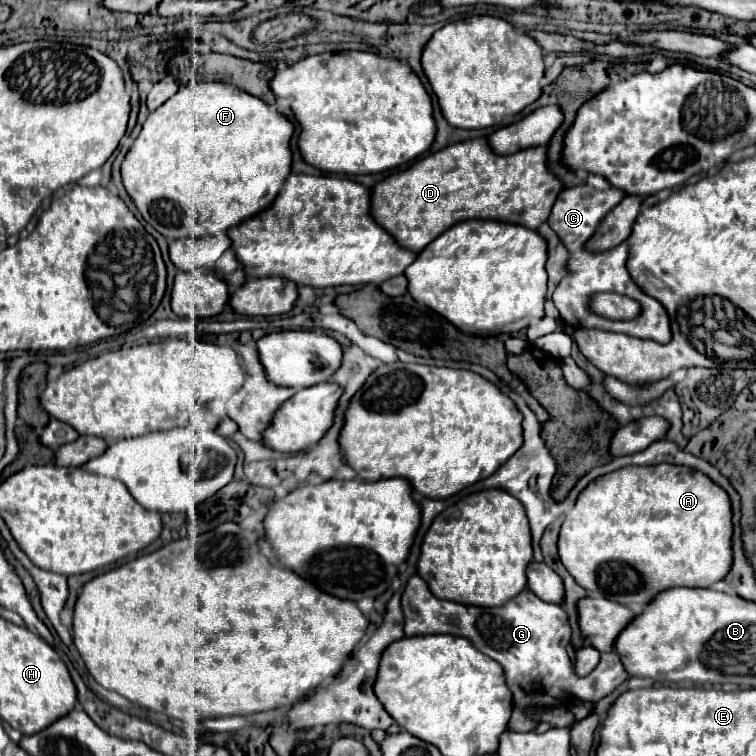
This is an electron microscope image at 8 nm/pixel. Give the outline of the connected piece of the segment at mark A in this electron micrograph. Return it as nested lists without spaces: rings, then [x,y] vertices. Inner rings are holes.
[[[656,464],[656,466],[626,466],[622,470],[610,472],[606,476],[600,476],[592,480],[578,496],[574,508],[566,514],[566,520],[560,530],[558,538],[558,552],[560,560],[566,566],[566,570],[574,576],[574,580],[594,598],[608,598],[618,604],[640,604],[648,606],[660,592],[674,588],[674,586],[698,586],[698,588],[710,588],[718,580],[724,580],[724,576],[730,572],[732,566],[732,506],[730,496],[722,486],[718,486],[714,480],[710,480],[706,474],[698,470],[690,470],[686,466],[674,466],[674,464]]]

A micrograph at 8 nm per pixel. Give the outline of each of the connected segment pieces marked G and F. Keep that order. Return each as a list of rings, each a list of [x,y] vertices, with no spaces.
[[[412,576],[402,594],[402,610],[404,610],[404,634],[412,636],[428,636],[428,634],[452,634],[468,638],[476,650],[496,660],[504,672],[506,682],[514,694],[514,710],[508,722],[510,732],[532,732],[540,724],[532,718],[530,708],[548,708],[560,706],[568,700],[582,702],[598,702],[608,696],[616,686],[628,680],[628,674],[618,658],[618,654],[604,654],[598,666],[586,676],[580,678],[574,672],[574,664],[566,652],[566,642],[572,634],[570,622],[562,606],[542,602],[530,590],[524,590],[510,602],[498,608],[478,608],[464,606],[450,600],[436,598],[428,584],[422,582],[420,576]]]
[[[192,80],[192,82],[190,82],[190,84],[186,84],[186,86],[182,86],[182,88],[180,88],[180,90],[178,90],[178,94],[174,94],[174,98],[170,98],[170,102],[166,102],[166,104],[162,104],[162,106],[160,106],[160,108],[158,108],[158,110],[154,110],[154,112],[150,112],[150,116],[148,116],[148,120],[146,120],[146,124],[144,124],[144,128],[142,128],[142,132],[140,132],[140,136],[138,136],[138,138],[136,138],[136,142],[134,142],[134,146],[132,146],[132,148],[130,148],[130,152],[128,152],[128,154],[126,154],[126,158],[124,158],[124,162],[122,162],[122,180],[124,180],[124,186],[126,186],[126,190],[128,190],[128,194],[130,194],[130,196],[132,196],[132,200],[134,200],[134,204],[136,204],[136,208],[138,208],[138,210],[140,210],[140,214],[142,214],[142,218],[144,218],[144,220],[146,220],[146,222],[148,222],[148,224],[150,224],[150,226],[154,226],[154,228],[156,228],[156,230],[158,230],[158,232],[160,232],[160,234],[162,234],[162,236],[166,236],[166,238],[168,238],[168,240],[178,240],[178,238],[186,238],[186,240],[184,240],[184,242],[182,242],[182,244],[184,244],[184,246],[182,246],[182,248],[180,248],[180,246],[178,246],[178,248],[174,248],[174,246],[172,246],[172,248],[170,248],[170,244],[169,244],[169,256],[170,256],[170,259],[171,259],[171,261],[172,261],[172,263],[173,263],[173,264],[174,264],[174,265],[175,265],[175,267],[176,267],[176,268],[178,268],[178,270],[181,270],[181,271],[185,271],[185,272],[188,272],[188,270],[182,270],[182,268],[180,268],[180,266],[176,266],[176,262],[174,262],[174,260],[172,260],[172,258],[186,258],[186,252],[194,252],[194,254],[196,254],[196,238],[204,238],[204,236],[216,236],[216,246],[228,246],[228,248],[229,248],[229,247],[230,247],[230,245],[231,245],[231,241],[229,241],[229,237],[228,237],[228,235],[227,235],[227,231],[226,231],[226,230],[228,230],[228,228],[232,228],[232,226],[238,226],[238,224],[242,224],[242,222],[244,222],[244,220],[246,220],[246,218],[252,218],[252,216],[256,216],[256,214],[258,214],[258,212],[262,212],[262,210],[266,210],[266,208],[270,208],[270,204],[272,204],[272,202],[274,202],[274,198],[276,198],[276,196],[278,196],[278,192],[280,192],[280,188],[282,188],[282,184],[284,184],[284,182],[286,182],[286,178],[288,178],[288,174],[290,174],[290,170],[292,170],[292,148],[290,148],[290,140],[292,140],[292,136],[294,136],[294,124],[292,124],[292,122],[290,122],[290,120],[288,120],[288,118],[286,118],[286,116],[282,116],[282,114],[280,114],[280,112],[274,112],[274,110],[270,110],[270,108],[268,108],[268,106],[266,106],[266,104],[264,104],[264,102],[262,102],[262,100],[260,100],[260,98],[256,98],[256,96],[252,96],[252,94],[248,94],[248,92],[242,92],[242,90],[238,90],[238,88],[236,88],[236,86],[232,86],[232,84],[222,84],[222,82],[196,82],[196,80]]]

